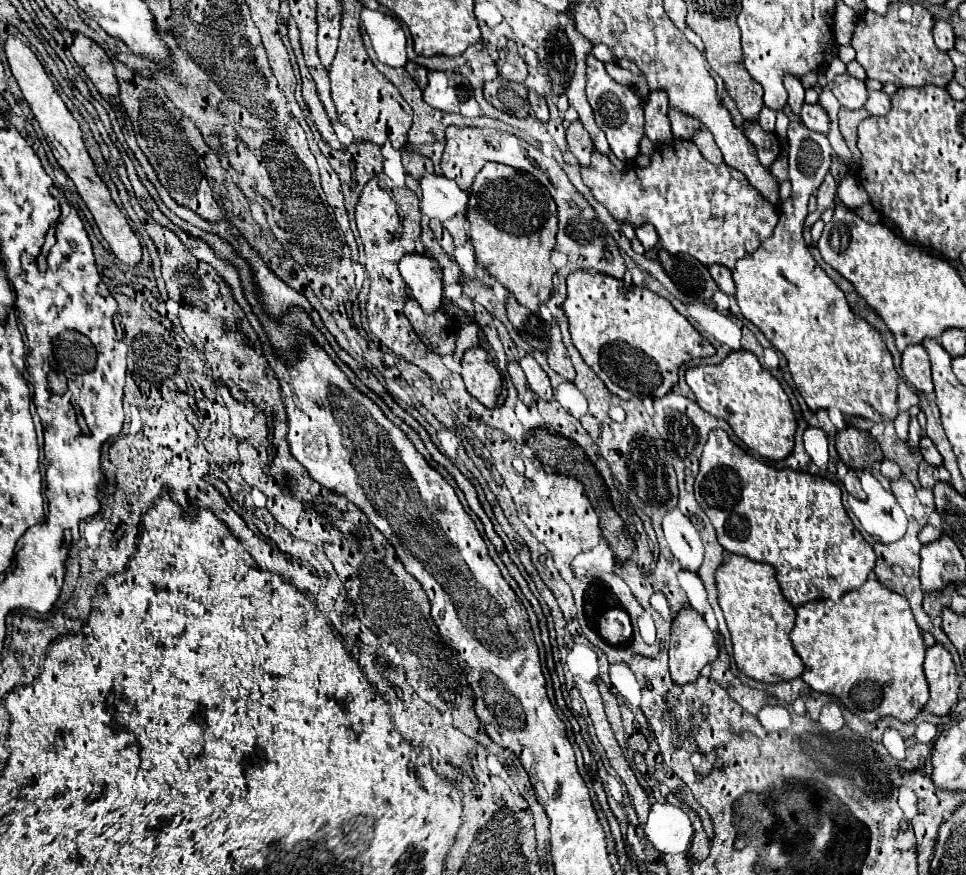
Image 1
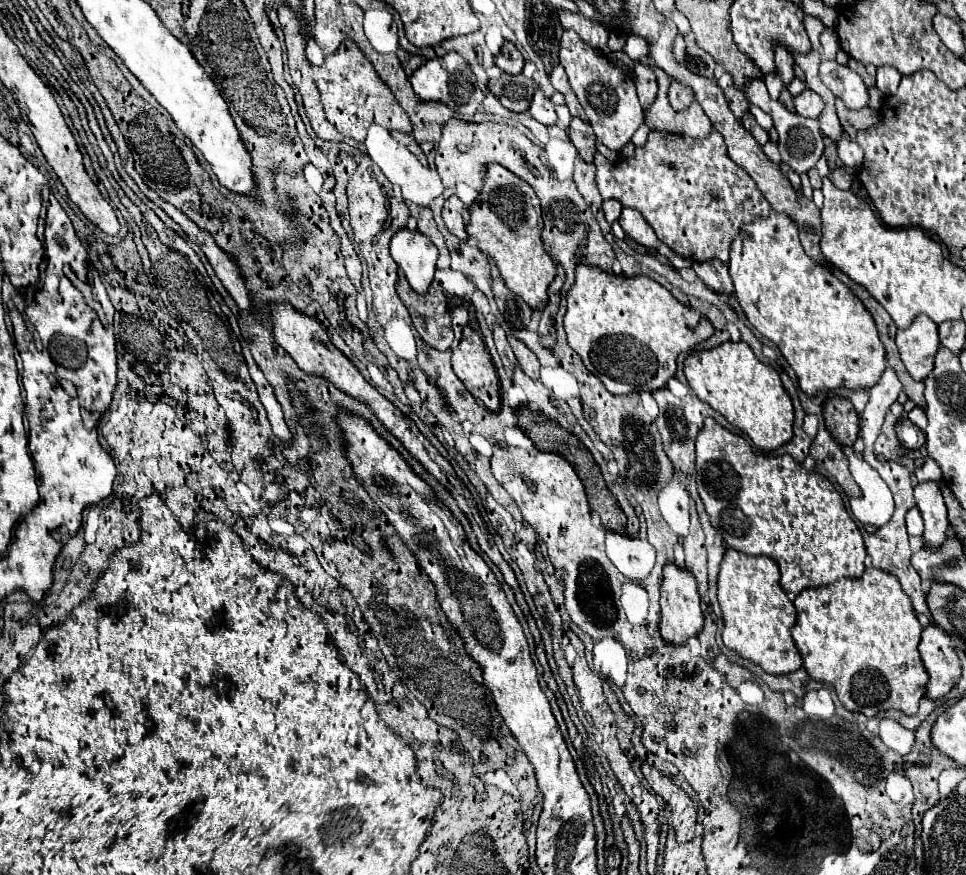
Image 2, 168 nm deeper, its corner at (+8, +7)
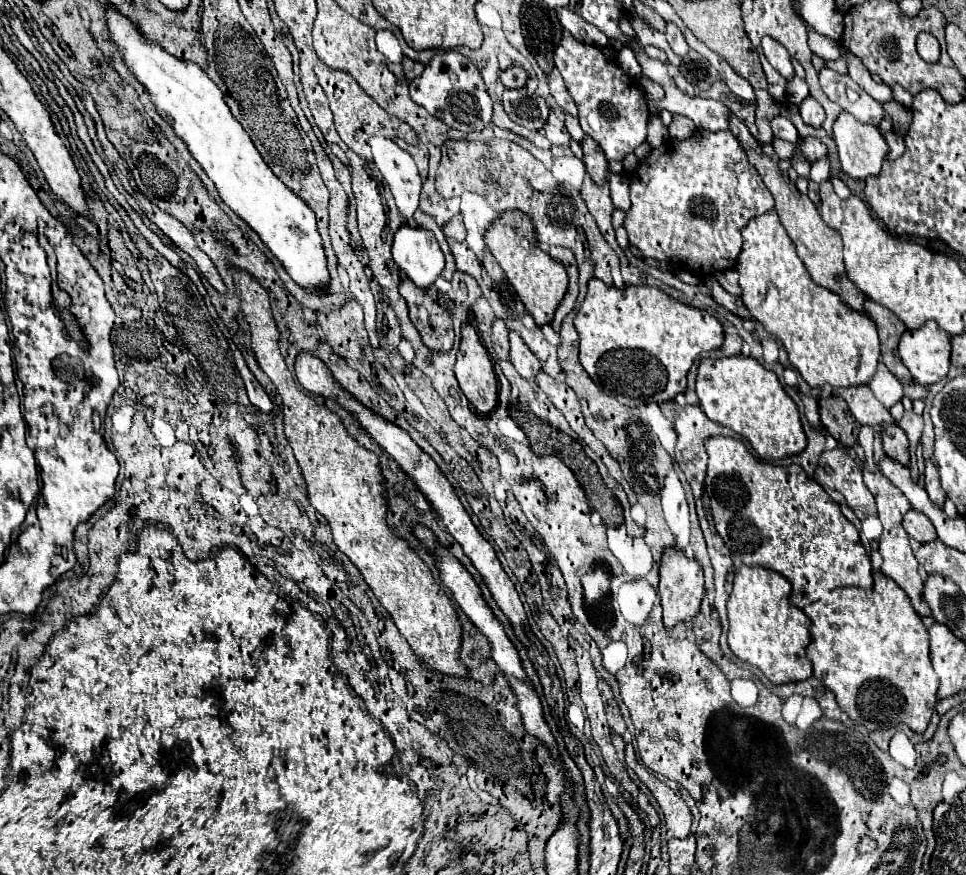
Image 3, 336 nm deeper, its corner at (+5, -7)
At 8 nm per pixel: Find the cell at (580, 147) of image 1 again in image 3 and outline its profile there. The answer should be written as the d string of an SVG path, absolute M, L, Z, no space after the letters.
M585 137L581 143L583 149L583 163L587 167L587 173L591 175L591 179L599 185L603 185L607 181L607 159L599 147L599 143L595 143L595 139Z

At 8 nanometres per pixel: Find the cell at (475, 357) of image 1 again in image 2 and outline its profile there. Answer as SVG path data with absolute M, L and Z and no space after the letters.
M464 325L460 345L452 351L452 367L474 399L484 403L490 411L498 409L500 405L498 373L490 353L486 351L484 341L470 325Z

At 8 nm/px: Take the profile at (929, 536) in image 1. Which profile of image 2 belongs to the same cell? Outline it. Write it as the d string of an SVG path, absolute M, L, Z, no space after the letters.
M912 507L912 509L906 513L906 527L908 527L908 533L910 533L910 535L922 535L922 533L924 533L924 523L922 523L920 511L918 511L916 507Z

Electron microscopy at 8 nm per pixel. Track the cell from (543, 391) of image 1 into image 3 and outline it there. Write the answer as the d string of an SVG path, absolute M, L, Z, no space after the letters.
M509 333L509 341L511 341L511 355L509 355L511 363L515 365L515 369L521 377L525 377L527 381L533 381L541 369L541 363L529 351L529 347L521 341L521 337L517 333Z

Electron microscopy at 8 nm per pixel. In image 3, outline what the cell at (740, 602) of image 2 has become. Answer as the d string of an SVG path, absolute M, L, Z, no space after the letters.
M739 563L735 569L733 589L727 601L731 651L739 659L759 667L765 677L775 685L803 681L813 673L811 663L805 655L805 649L811 639L811 621L801 609L789 603L789 593L791 583L783 575L771 569L763 569L759 565L747 567Z

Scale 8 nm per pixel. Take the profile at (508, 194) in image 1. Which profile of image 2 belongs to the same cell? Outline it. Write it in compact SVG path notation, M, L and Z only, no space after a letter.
M488 165L484 189L470 209L466 231L476 239L478 249L496 261L510 291L520 295L532 309L544 309L544 305L548 305L548 287L556 277L556 263L546 253L540 239L540 199L526 181L500 165Z

